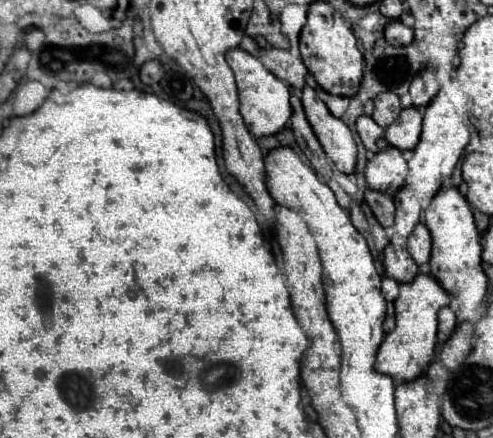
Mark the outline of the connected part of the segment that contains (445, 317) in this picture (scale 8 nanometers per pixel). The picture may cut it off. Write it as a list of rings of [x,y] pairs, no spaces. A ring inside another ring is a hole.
[[[449,306],[441,308],[441,310],[439,310],[439,340],[445,342],[445,340],[451,336],[451,332],[455,330],[455,326],[457,326],[457,316],[455,316],[455,312],[453,312]]]

